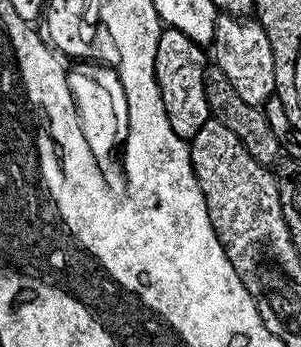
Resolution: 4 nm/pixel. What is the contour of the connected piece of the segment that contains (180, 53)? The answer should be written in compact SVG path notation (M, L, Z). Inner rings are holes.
M165 27L158 38L158 54L154 58L154 70L158 90L162 94L162 106L166 106L166 118L170 118L170 126L178 138L191 142L206 126L210 119L206 90L204 89L205 49L191 41L182 31Z

